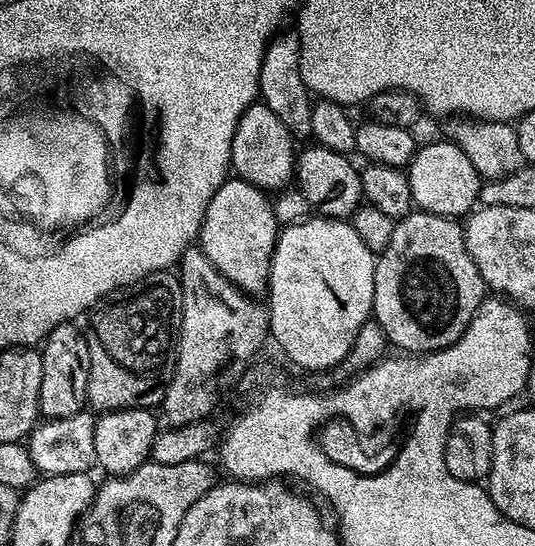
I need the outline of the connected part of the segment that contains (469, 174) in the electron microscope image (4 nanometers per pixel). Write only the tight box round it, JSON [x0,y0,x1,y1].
[406,140,482,219]

